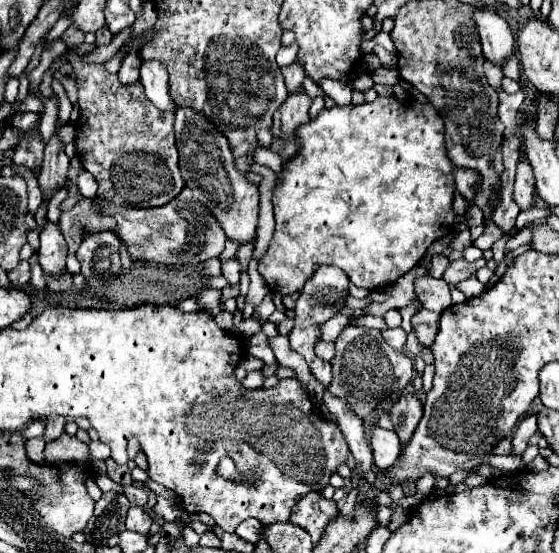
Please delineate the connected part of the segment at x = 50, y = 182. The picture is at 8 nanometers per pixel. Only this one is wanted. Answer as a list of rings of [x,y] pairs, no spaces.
[[[55,130],[55,134],[49,138],[47,148],[45,148],[45,160],[41,166],[41,174],[39,174],[39,186],[43,188],[43,204],[37,210],[37,222],[39,226],[43,226],[43,216],[47,212],[47,200],[51,198],[51,194],[63,186],[63,180],[67,178],[67,170],[69,170],[69,156],[65,154],[65,144],[59,140],[59,134]]]

